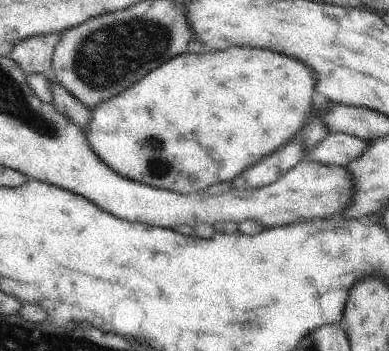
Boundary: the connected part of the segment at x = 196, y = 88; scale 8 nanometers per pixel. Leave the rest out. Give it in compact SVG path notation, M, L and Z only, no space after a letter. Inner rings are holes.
M233 46L226 50L216 52L206 51L205 53L189 54L187 51L169 60L169 63L161 65L147 77L143 77L139 83L135 83L129 91L111 98L96 106L92 111L92 120L85 132L92 150L108 165L115 173L133 181L150 185L154 188L161 188L180 194L190 194L206 190L211 186L222 183L230 183L246 169L259 163L264 157L275 153L278 149L286 146L301 131L305 130L308 119L314 109L314 101L317 96L316 73L309 71L308 65L302 61L280 54L267 48L252 48L251 46Z

